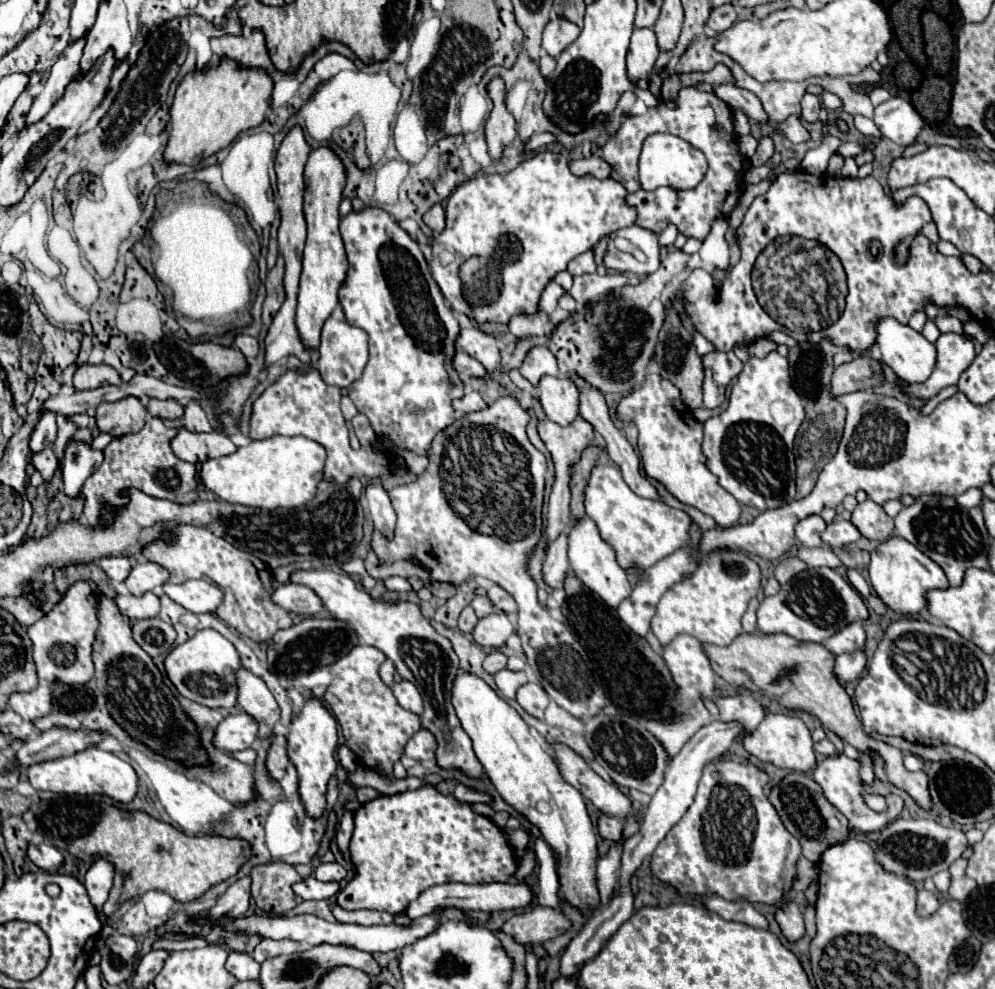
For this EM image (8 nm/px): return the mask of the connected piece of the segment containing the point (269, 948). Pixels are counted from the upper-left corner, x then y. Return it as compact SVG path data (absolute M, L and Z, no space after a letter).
M263 938L255 946L253 958L261 964L269 958L275 958L281 954L293 954L293 952L297 952L297 942L293 942L293 940L267 940L267 938Z

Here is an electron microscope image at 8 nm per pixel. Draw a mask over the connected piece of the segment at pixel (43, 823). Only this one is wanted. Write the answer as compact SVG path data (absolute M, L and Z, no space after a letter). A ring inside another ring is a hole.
M61 796L49 804L37 822L47 844L67 850L71 856L89 864L97 858L113 860L115 884L103 906L107 918L111 918L123 902L141 896L147 890L161 890L177 902L195 900L211 886L235 876L251 858L251 844L243 838L187 836L147 812L127 812L91 796Z

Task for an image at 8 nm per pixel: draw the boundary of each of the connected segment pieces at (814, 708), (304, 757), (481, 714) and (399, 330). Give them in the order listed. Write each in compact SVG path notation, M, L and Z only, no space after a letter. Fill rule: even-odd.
M743 632L737 640L733 640L729 646L723 646L723 648L715 644L705 644L705 654L711 660L711 668L715 670L715 674L719 674L727 684L745 686L751 692L763 694L771 700L777 698L777 702L785 708L807 710L815 714L825 728L833 730L843 742L855 746L859 752L863 748L865 752L879 754L885 766L887 782L905 790L919 806L931 808L929 790L927 790L927 774L923 770L909 772L903 766L901 750L897 750L895 746L889 746L887 742L871 738L863 730L849 694L845 692L843 684L833 672L835 656L825 646L815 644L815 642L799 642L799 640L793 640L791 636L755 636L755 634ZM787 668L795 668L795 672L785 676L779 684L773 684L775 678Z
M309 700L305 708L301 710L299 718L291 722L289 736L287 736L287 754L289 754L289 760L297 768L299 796L301 796L301 802L309 818L321 818L325 812L327 782L335 774L335 768L337 768L337 746L339 744L337 744L335 718L321 706L321 702Z
M459 670L453 680L453 708L463 730L473 742L473 750L483 764L489 780L501 798L539 828L543 840L551 846L557 860L559 898L583 914L599 908L599 890L595 880L597 834L577 788L567 784L547 748L531 736L529 726L499 694L479 676Z
M369 206L361 212L349 212L341 218L341 236L349 258L349 272L339 290L339 302L347 322L369 334L369 362L363 376L347 388L349 398L357 410L369 418L379 438L387 436L397 446L405 446L417 454L427 454L435 434L453 422L451 400L463 396L463 384L449 364L459 324L453 312L445 306L445 298L429 274L419 244L385 210Z

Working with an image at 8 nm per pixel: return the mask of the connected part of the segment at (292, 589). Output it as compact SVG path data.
M281 584L273 588L271 600L285 608L287 612L303 614L303 616L313 616L323 610L321 598L307 586L303 584Z

